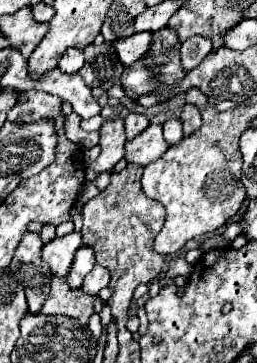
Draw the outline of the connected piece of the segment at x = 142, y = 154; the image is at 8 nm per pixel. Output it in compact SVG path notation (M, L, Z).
M151 123L147 131L139 133L135 139L125 143L125 159L129 165L149 165L159 159L167 151L167 143L163 139L163 127Z

